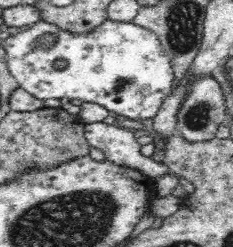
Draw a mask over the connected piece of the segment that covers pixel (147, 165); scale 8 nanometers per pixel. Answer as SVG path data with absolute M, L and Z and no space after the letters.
M103 122L85 124L85 139L90 146L100 149L106 159L118 165L139 170L148 177L174 174L163 162L154 161L140 153L141 146L137 142L137 133L130 128L108 125Z

